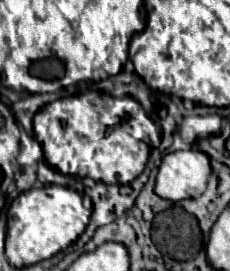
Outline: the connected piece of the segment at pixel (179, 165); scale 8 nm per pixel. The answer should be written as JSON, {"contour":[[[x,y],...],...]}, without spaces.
{"contour":[[[174,151],[164,155],[156,175],[156,195],[172,203],[188,199],[188,193],[202,195],[212,173],[208,155],[200,151]]]}

